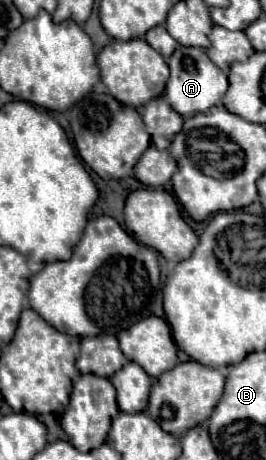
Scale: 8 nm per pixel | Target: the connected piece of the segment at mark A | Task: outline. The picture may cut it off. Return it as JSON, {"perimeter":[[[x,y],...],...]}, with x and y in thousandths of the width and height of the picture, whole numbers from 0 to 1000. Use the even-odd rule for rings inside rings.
{"perimeter":[[[673,98],[635,128],[635,150],[643,167],[628,176],[620,211],[673,250],[718,254],[733,246],[778,246],[801,228],[831,228],[838,202],[853,198],[853,163],[778,124],[771,107]]]}

